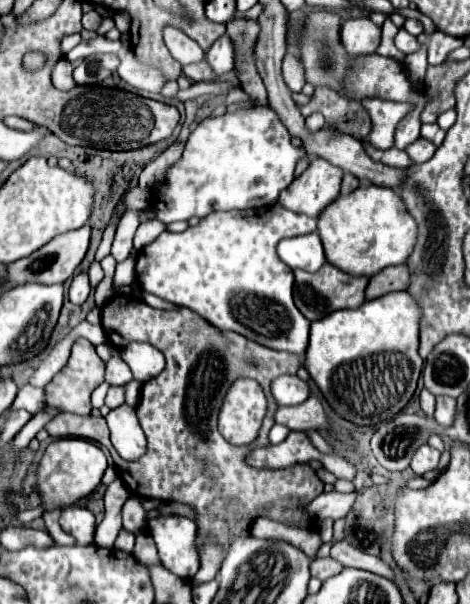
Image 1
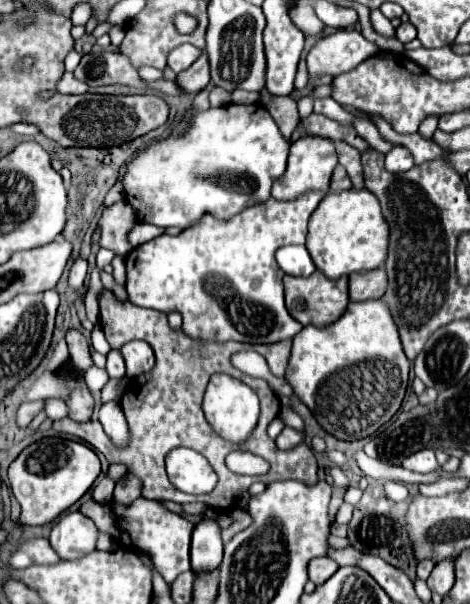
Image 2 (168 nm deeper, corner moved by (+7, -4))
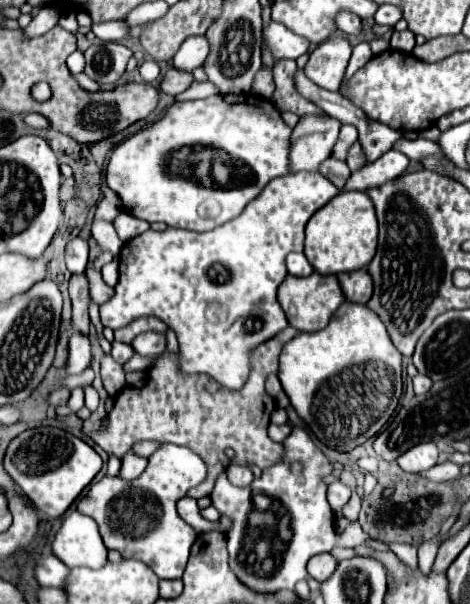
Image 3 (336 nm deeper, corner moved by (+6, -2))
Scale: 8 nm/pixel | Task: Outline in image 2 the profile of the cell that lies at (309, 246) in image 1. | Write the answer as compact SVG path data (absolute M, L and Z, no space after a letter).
M283 246L277 250L277 264L285 274L291 276L311 276L315 264L305 246Z

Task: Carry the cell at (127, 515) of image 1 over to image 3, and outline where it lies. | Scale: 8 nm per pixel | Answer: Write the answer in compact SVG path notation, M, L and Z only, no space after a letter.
M128 450L128 454L124 454L124 458L122 458L120 478L124 478L124 480L138 478L144 472L146 462L148 462L148 458L142 458L142 456L134 454L134 450Z

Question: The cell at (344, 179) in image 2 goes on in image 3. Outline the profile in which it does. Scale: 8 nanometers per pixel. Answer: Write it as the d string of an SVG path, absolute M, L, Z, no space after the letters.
M326 158L322 164L320 164L320 170L318 170L322 176L326 176L332 184L336 184L340 190L344 188L348 176L350 176L350 170L348 170L348 164L342 162L342 160L336 160L336 158Z

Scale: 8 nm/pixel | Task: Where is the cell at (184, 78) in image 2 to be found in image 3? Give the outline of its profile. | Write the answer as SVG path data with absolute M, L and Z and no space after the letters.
M170 68L164 78L162 78L162 92L164 94L170 94L170 96L176 96L180 92L184 92L190 84L192 84L192 74L190 72L180 72L176 68Z

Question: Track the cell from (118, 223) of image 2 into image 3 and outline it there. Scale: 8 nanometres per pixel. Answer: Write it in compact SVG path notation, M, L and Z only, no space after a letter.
M104 184L102 186L102 194L104 194L104 198L100 200L100 204L98 204L98 208L96 208L96 218L102 218L102 220L108 220L108 222L112 222L116 216L118 216L118 212L122 210L122 206L120 206L120 198Z

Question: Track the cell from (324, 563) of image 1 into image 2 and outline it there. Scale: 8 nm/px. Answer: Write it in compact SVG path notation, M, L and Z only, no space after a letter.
M327 556L313 558L309 562L309 580L313 580L315 584L323 584L325 580L329 580L335 574L337 568L339 568L337 562L331 560L331 558L327 558Z

